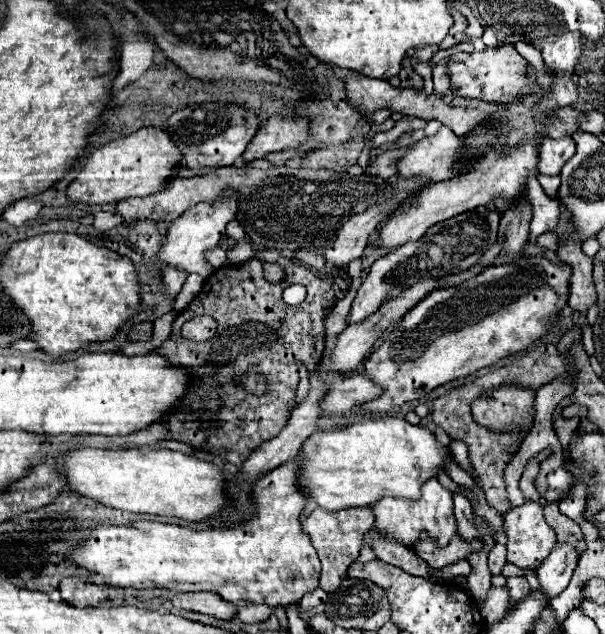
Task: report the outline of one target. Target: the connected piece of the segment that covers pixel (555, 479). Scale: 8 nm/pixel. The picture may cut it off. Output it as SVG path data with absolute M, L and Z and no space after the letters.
M560 467L548 475L548 485L552 489L558 489L558 491L566 491L570 487L570 481L572 481L570 473L564 467Z

